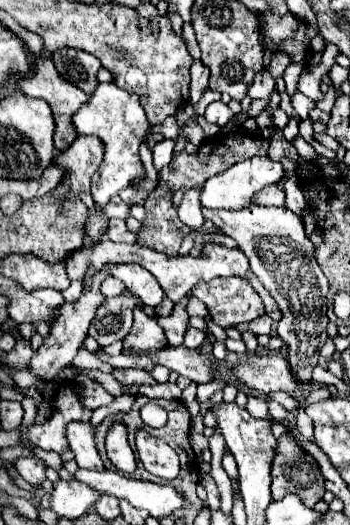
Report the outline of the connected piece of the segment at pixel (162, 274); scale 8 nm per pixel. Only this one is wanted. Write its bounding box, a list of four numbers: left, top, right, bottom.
[66,240,250,302]

